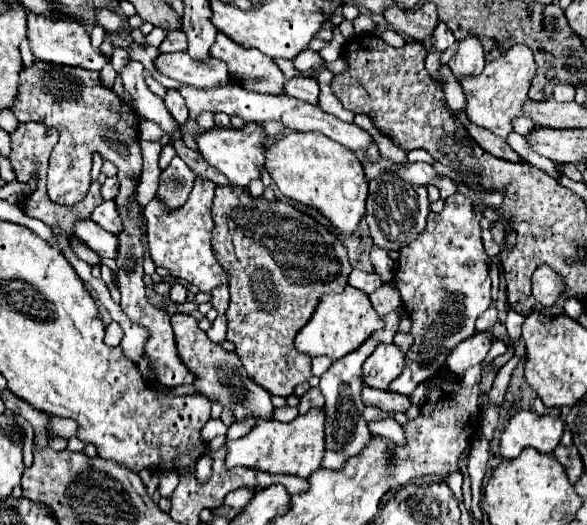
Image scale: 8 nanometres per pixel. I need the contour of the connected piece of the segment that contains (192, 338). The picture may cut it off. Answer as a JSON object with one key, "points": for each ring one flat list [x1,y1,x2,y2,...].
{"points":[[172,314,170,318,174,338,176,338,176,350,180,360,186,364,186,368,196,376,192,382,194,388,208,396,212,404,220,404,222,408,230,410,236,420,256,418,256,420,270,420,274,416,274,406,270,402,272,394,260,388,260,384,254,384,254,380,244,372,244,366,240,364,240,358,236,352,226,352,222,346,212,342,206,332,198,326,198,320,190,314]]}

